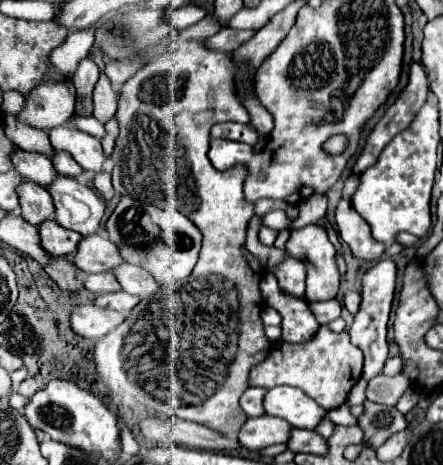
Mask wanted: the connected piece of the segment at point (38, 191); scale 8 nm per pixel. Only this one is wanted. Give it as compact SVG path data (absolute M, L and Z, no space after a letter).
M25 179L17 187L17 197L21 217L27 219L31 225L39 225L45 219L53 219L53 203L43 187Z

